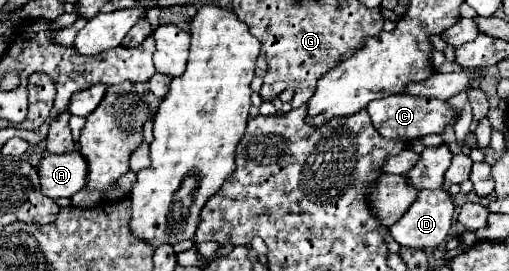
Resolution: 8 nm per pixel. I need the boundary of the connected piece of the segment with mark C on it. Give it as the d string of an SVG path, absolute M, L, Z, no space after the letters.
M388 95L382 99L372 101L366 107L370 119L378 133L386 139L418 139L428 133L442 133L448 123L454 123L454 111L446 105L446 101L436 101L430 97L416 97L416 95Z

